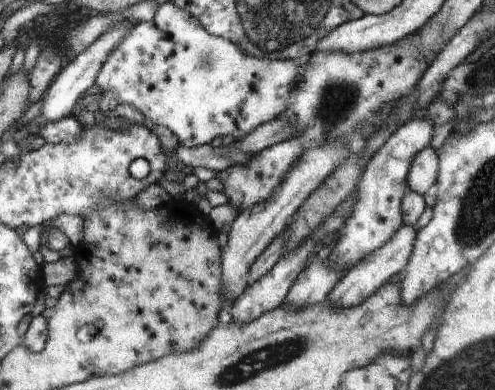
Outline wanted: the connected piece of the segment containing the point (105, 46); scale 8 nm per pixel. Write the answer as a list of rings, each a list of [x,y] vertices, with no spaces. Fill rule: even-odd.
[[[127,22],[117,24],[115,27],[112,27],[112,30],[109,30],[99,39],[96,39],[83,53],[80,53],[69,61],[62,71],[56,75],[56,78],[43,95],[44,101],[42,101],[40,115],[35,118],[38,124],[56,122],[64,117],[72,115],[74,105],[76,105],[78,99],[81,99],[81,95],[95,84],[95,78],[98,76],[103,62],[106,61],[109,54],[120,45],[119,42],[121,39],[127,35],[127,32],[134,24],[136,24],[136,22],[132,24],[128,24]]]

